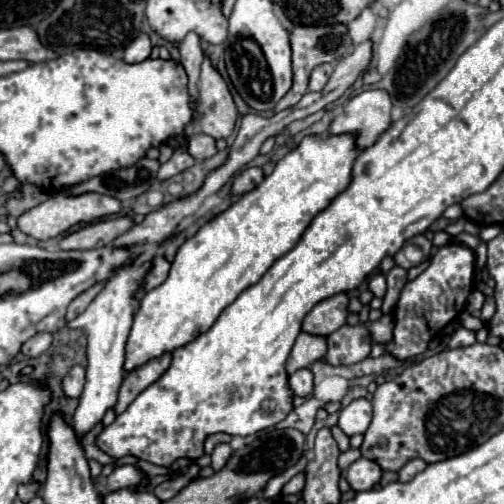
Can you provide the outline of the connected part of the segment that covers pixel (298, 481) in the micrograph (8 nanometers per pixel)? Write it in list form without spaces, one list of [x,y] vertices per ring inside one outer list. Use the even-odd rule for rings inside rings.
[[[304,472],[296,474],[294,478],[290,478],[290,480],[286,482],[286,486],[282,488],[282,494],[284,494],[284,496],[288,496],[288,494],[300,494],[302,488],[304,488]]]

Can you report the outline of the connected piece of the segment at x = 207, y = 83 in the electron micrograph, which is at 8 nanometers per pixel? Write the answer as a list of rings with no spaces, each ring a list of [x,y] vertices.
[[[204,58],[202,62],[202,76],[198,82],[198,90],[200,90],[200,104],[198,104],[200,132],[216,140],[228,138],[234,130],[238,110],[224,78],[218,74],[216,68],[212,68],[208,58]]]

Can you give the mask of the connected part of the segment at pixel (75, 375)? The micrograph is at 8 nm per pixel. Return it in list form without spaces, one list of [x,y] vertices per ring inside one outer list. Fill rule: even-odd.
[[[74,366],[66,378],[62,380],[62,388],[66,392],[66,396],[70,398],[80,398],[82,394],[82,388],[84,388],[84,382],[86,382],[86,368],[84,366]]]

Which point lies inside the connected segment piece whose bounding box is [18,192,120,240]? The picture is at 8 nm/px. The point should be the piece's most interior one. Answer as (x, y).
(47, 220)

